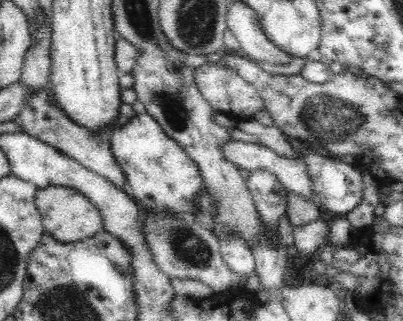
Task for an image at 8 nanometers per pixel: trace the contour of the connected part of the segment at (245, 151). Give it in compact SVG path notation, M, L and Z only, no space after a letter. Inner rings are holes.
M229 141L223 147L223 156L233 166L245 170L264 170L275 176L287 193L301 196L305 201L315 201L312 180L306 163L299 156L294 159L281 157L273 149L257 143Z

